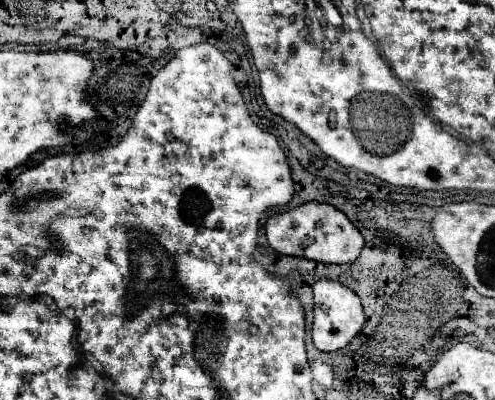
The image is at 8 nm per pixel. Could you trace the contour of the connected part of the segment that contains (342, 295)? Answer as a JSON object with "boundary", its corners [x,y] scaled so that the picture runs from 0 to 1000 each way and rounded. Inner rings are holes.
{"boundary":[[[648,695],[632,710],[632,735],[636,735],[636,765],[632,770],[632,860],[648,880],[673,880],[685,870],[697,870],[725,830],[733,830],[737,815],[737,775],[729,765],[725,740],[701,720],[689,705]]]}

